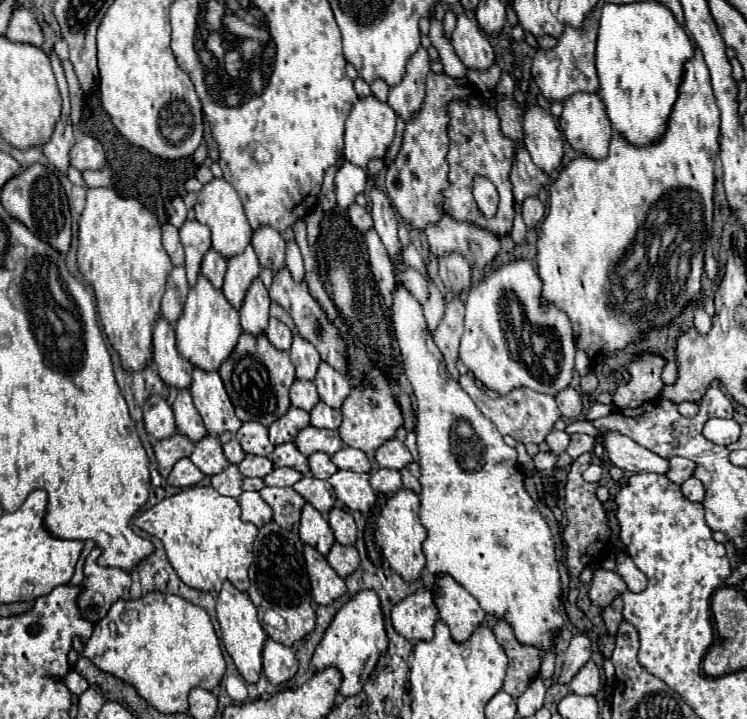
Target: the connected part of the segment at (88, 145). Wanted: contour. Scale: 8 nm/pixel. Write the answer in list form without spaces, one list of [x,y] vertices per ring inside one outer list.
[[[83,135],[71,149],[71,165],[79,171],[103,169],[107,165],[107,159],[101,143],[89,135]]]

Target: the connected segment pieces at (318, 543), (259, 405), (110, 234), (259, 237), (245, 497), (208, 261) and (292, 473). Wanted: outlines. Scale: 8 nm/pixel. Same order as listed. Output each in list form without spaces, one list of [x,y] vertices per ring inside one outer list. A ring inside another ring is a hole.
[[[309,503],[303,507],[303,513],[301,513],[299,537],[303,543],[315,547],[323,555],[327,555],[331,545],[335,543],[335,537],[333,537],[333,531],[331,531],[327,519]]]
[[[241,333],[233,353],[219,367],[219,375],[241,421],[259,421],[269,427],[291,407],[289,387],[295,381],[295,365],[291,363],[289,353],[275,349],[263,333]]]
[[[111,187],[87,189],[87,205],[79,219],[77,265],[95,291],[99,319],[121,357],[121,367],[143,369],[151,361],[153,323],[159,317],[165,281],[173,269],[161,245],[161,227],[155,215],[135,197],[121,197]]]
[[[273,227],[257,229],[251,245],[257,251],[261,267],[269,267],[273,273],[285,269],[285,241]]]
[[[245,491],[243,495],[237,497],[239,505],[241,505],[241,519],[257,525],[257,527],[263,527],[265,523],[269,523],[273,519],[273,511],[271,507],[261,499],[259,493],[249,493]]]
[[[209,249],[203,257],[203,263],[201,263],[201,269],[203,269],[203,275],[211,281],[211,285],[215,289],[221,289],[223,285],[223,277],[225,277],[225,269],[227,269],[227,259],[223,259],[217,251]]]
[[[275,467],[269,475],[263,477],[265,485],[273,485],[273,487],[291,487],[299,479],[303,479],[303,475],[295,469],[289,469],[289,467]]]

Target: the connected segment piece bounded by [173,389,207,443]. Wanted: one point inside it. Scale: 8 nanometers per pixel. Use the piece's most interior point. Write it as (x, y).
(188, 421)

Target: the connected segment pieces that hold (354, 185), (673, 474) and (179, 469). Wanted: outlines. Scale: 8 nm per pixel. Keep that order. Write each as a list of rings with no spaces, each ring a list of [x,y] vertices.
[[[345,161],[335,175],[337,205],[341,209],[347,209],[355,201],[355,197],[365,191],[365,185],[367,185],[367,173]]]
[[[671,457],[669,459],[669,471],[665,475],[669,481],[681,485],[683,481],[687,481],[693,475],[693,469],[695,469],[693,461],[689,461],[685,457]]]
[[[183,457],[183,459],[179,459],[179,461],[173,465],[173,469],[171,469],[169,477],[167,477],[167,483],[173,485],[173,487],[193,487],[193,485],[197,485],[203,477],[205,477],[205,475],[191,463],[191,459]]]

